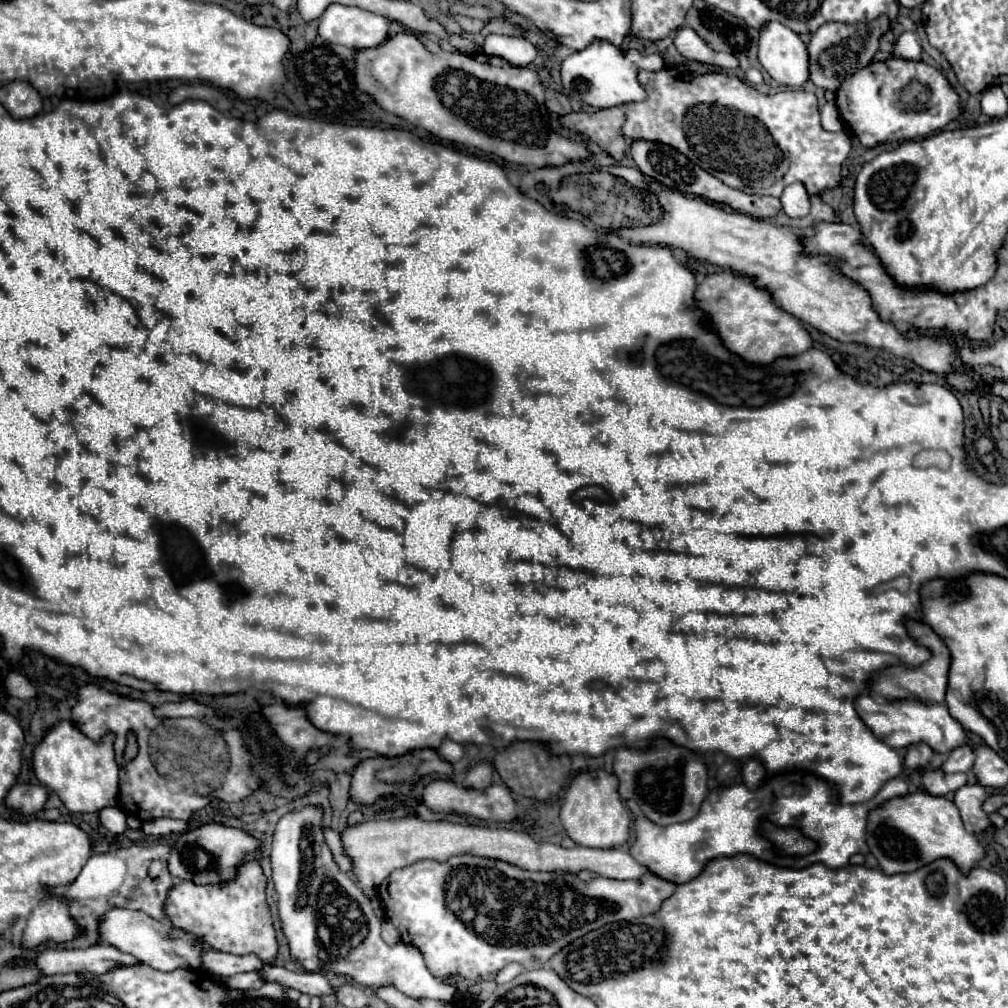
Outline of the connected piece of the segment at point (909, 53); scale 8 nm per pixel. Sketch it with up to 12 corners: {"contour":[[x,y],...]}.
{"contour":[[913,33],[899,35],[893,55],[919,61],[921,45]]}

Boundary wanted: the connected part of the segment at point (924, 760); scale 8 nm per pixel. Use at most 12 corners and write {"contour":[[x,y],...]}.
{"contour":[[927,743],[907,747],[907,769],[925,767],[933,749]]}

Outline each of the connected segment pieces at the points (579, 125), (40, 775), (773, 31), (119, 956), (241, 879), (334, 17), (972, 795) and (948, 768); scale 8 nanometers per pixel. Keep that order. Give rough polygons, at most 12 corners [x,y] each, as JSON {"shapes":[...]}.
{"shapes":[[[623,107],[559,117],[615,161],[627,153]],[[61,721],[33,769],[73,813],[119,807],[113,737]],[[779,21],[759,31],[759,63],[781,85],[809,77],[807,47]],[[111,945],[43,949],[33,965],[43,975],[105,973],[139,963]],[[257,859],[231,881],[177,881],[165,913],[211,949],[279,953]],[[329,5],[319,35],[349,49],[377,47],[387,19]],[[967,783],[953,793],[969,833],[991,825],[981,809],[987,789]],[[973,745],[953,749],[941,771],[967,773],[975,761]]]}

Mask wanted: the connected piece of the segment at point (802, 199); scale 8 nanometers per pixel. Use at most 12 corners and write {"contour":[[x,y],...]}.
{"contour":[[799,183],[785,187],[783,211],[789,217],[805,217],[811,197]]}

